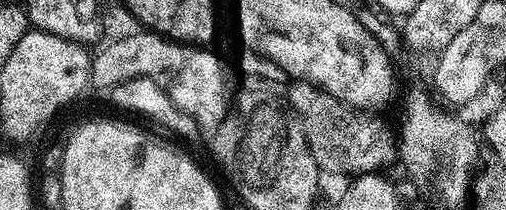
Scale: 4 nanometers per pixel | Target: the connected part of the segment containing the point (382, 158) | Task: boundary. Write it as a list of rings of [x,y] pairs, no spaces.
[[[297,82],[289,92],[288,103],[295,109],[305,129],[312,156],[322,173],[335,176],[378,173],[398,159],[398,139],[390,123],[376,115],[365,115],[307,82]]]

